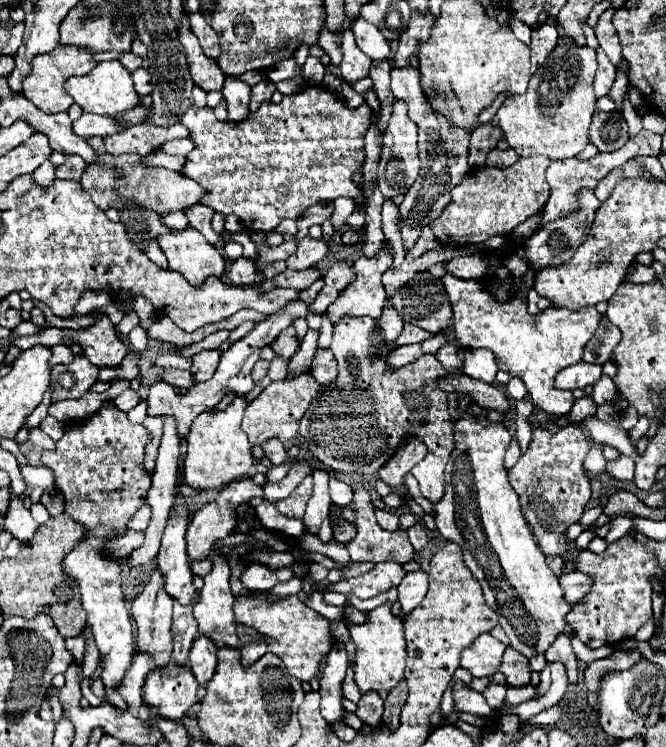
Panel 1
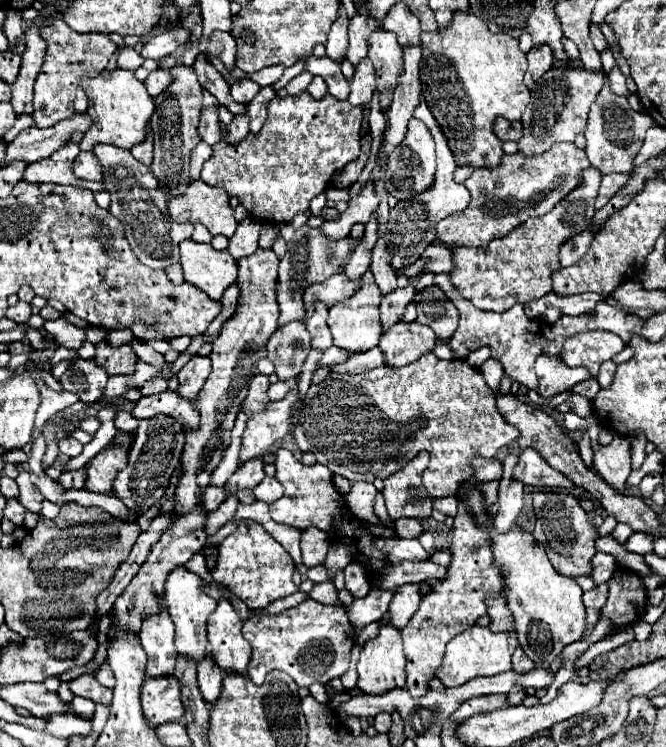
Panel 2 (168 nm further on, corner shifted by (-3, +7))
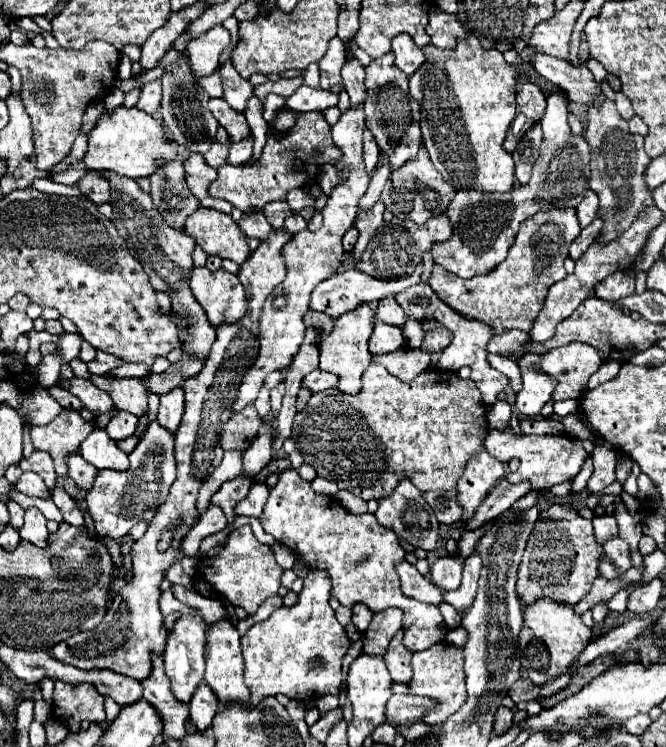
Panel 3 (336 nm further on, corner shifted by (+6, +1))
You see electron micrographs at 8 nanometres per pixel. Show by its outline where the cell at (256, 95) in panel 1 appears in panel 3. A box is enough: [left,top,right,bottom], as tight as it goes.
[228,137,254,163]

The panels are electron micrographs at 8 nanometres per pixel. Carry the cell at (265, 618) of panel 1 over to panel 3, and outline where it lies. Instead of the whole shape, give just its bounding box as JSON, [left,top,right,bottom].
[242,569,350,705]

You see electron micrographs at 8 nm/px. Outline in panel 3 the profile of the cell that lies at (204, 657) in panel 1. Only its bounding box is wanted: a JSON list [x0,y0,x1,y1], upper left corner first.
[188,681,220,731]

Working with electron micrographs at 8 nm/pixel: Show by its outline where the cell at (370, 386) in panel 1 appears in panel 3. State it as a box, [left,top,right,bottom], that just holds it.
[292,365,488,499]

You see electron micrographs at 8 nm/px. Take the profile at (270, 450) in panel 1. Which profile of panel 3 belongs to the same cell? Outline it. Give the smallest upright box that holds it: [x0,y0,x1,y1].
[260,469,444,651]

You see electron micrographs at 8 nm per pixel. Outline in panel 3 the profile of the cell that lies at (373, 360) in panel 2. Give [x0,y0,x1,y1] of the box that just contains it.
[302,369,338,393]

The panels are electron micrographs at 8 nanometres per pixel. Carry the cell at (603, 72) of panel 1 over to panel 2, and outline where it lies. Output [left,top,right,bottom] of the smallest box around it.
[609,67,631,97]

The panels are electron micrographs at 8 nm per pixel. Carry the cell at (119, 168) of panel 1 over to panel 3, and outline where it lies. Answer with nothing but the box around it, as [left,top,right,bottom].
[184,207,250,265]

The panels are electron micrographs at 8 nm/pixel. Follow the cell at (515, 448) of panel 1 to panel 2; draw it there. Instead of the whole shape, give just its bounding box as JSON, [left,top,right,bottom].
[495,455,525,533]

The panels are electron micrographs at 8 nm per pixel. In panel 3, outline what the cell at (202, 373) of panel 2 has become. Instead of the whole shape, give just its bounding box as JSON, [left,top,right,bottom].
[158,385,184,431]

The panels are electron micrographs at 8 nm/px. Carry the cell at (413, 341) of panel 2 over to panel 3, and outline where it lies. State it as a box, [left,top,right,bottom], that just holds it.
[372,345,430,381]

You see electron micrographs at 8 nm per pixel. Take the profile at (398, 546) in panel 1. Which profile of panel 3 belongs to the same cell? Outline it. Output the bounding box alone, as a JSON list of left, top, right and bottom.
[396,559,444,605]

